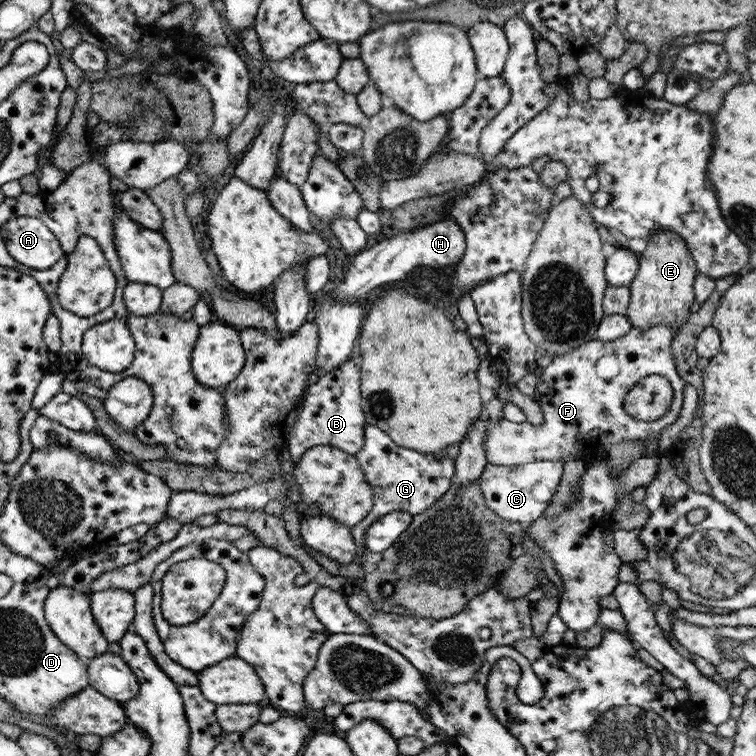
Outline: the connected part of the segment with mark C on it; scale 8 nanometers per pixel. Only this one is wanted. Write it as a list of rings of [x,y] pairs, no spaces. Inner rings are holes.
[[[558,460],[532,461],[526,464],[502,466],[488,463],[479,478],[486,505],[506,520],[530,524],[543,516],[556,494],[564,463]]]

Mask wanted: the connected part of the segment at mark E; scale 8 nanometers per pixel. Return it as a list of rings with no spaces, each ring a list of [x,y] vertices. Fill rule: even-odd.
[[[658,228],[639,258],[638,272],[629,286],[630,302],[626,315],[633,327],[648,329],[656,324],[675,324],[681,328],[692,313],[696,275],[696,261],[680,235]]]

